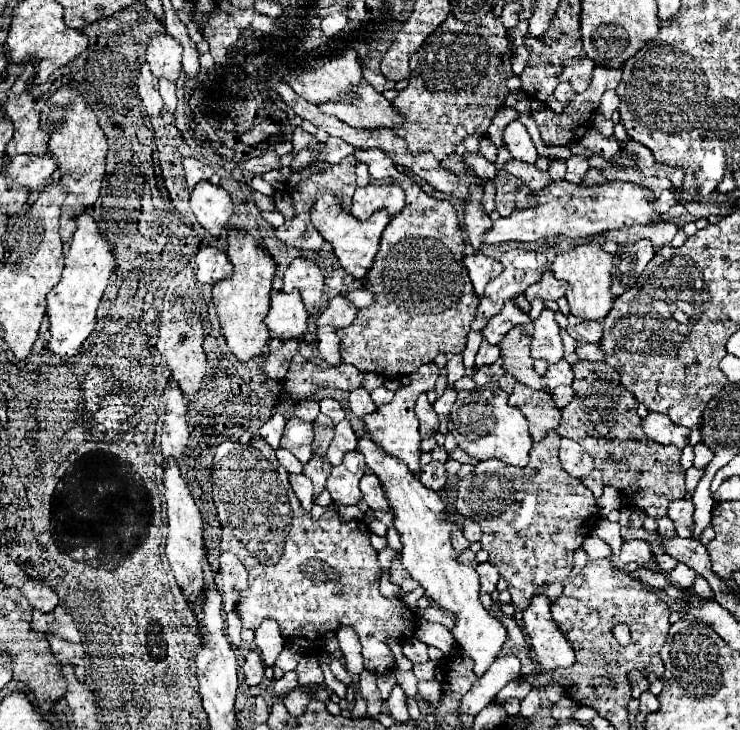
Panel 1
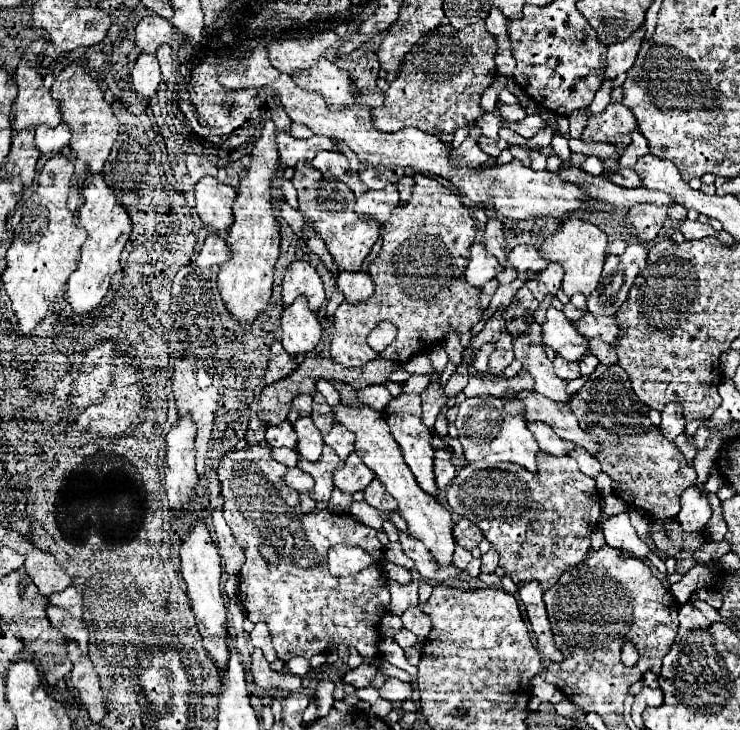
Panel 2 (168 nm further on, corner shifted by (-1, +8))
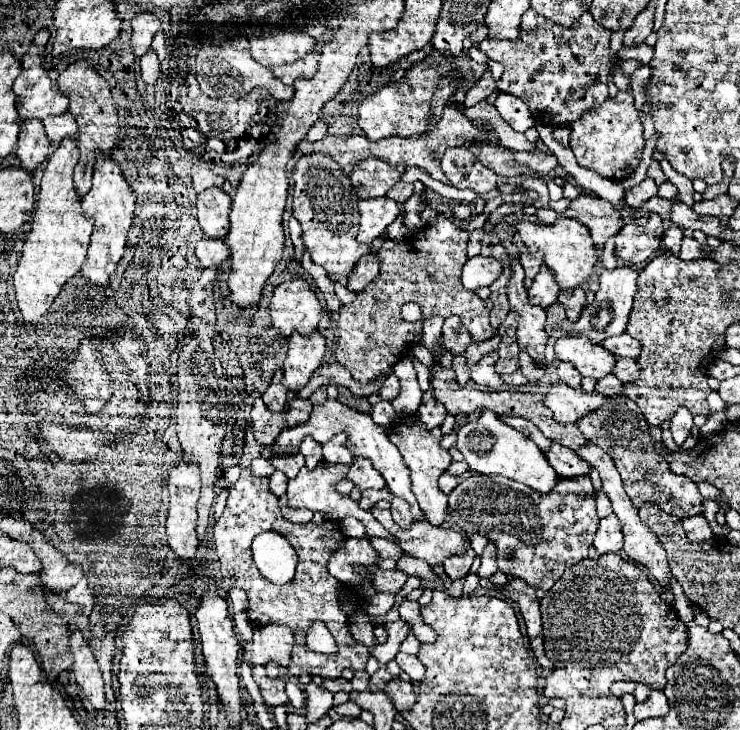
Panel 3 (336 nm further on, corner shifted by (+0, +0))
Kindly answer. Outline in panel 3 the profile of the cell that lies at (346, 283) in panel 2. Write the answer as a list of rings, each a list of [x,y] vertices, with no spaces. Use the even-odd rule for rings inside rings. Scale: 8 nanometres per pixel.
[[[376,252],[362,256],[358,260],[356,268],[354,268],[354,274],[348,280],[348,290],[352,290],[352,292],[364,290],[370,284],[370,280],[374,280],[376,274],[378,274],[378,256],[376,256]]]

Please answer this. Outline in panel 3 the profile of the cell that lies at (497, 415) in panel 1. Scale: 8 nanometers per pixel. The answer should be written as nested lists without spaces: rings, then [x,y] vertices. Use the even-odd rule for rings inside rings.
[[[490,414],[492,420],[478,420],[478,422],[468,422],[458,430],[458,450],[464,454],[466,462],[470,464],[472,472],[478,474],[500,474],[506,478],[512,478],[516,482],[522,482],[536,492],[550,492],[554,488],[554,482],[558,480],[558,474],[554,468],[546,462],[546,456],[536,448],[532,440],[522,436],[518,430],[506,426],[496,418],[496,414]]]

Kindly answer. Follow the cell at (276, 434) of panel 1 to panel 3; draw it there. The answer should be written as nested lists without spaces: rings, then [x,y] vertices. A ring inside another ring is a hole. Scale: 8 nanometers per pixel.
[[[296,454],[296,456],[274,456],[274,468],[284,472],[288,478],[298,476],[302,466],[304,466],[304,456],[302,454]]]

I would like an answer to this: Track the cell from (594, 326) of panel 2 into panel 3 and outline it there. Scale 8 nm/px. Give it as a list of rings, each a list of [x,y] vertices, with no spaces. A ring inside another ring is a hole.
[[[626,332],[624,334],[618,334],[618,336],[612,336],[608,340],[602,342],[604,348],[608,348],[614,356],[622,356],[622,358],[632,358],[632,360],[638,360],[640,356],[640,344],[638,340],[634,340],[632,336],[628,336]]]

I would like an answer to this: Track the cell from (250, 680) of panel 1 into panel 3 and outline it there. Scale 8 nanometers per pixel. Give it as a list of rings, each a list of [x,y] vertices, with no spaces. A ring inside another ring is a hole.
[[[256,666],[254,668],[254,680],[258,682],[258,686],[262,690],[262,696],[264,696],[264,702],[268,706],[278,706],[278,704],[286,704],[288,702],[288,696],[284,692],[284,680],[268,678],[264,666]]]

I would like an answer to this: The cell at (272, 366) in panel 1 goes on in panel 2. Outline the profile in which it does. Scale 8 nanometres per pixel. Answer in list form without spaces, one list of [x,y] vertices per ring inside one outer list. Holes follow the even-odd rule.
[[[273,342],[271,348],[269,348],[269,366],[267,366],[267,372],[265,372],[267,384],[273,384],[273,382],[281,380],[295,366],[297,366],[297,358],[295,356],[287,356],[285,348],[279,342]]]

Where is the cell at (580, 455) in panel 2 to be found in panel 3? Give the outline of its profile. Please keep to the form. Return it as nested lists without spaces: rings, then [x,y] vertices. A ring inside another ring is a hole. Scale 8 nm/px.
[[[552,442],[552,446],[544,454],[546,454],[546,460],[550,462],[550,466],[556,470],[556,474],[562,478],[582,476],[590,470],[588,462],[584,462],[576,452],[572,452],[570,448],[566,448],[558,442]]]

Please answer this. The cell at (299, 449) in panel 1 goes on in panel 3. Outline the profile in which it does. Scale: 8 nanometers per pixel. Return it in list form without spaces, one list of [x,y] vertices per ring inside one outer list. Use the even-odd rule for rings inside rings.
[[[304,438],[302,446],[300,446],[300,452],[302,452],[304,458],[306,458],[306,468],[308,468],[308,470],[310,470],[310,468],[316,468],[318,462],[322,460],[322,444],[314,442],[312,438]]]

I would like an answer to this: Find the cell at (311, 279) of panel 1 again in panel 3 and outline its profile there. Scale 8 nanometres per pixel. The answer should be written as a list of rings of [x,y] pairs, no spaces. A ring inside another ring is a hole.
[[[292,278],[276,286],[270,302],[270,316],[272,326],[284,338],[292,332],[310,334],[320,320],[320,302],[308,288],[306,280]]]

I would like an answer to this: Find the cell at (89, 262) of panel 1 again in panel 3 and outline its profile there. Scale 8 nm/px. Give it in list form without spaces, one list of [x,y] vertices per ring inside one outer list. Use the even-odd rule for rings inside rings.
[[[102,154],[96,156],[92,188],[82,198],[82,208],[88,218],[96,220],[96,224],[94,224],[94,232],[92,232],[90,246],[88,246],[88,258],[82,264],[80,272],[84,274],[88,282],[106,286],[110,274],[116,270],[116,264],[124,254],[126,236],[132,226],[134,208],[136,208],[136,194],[130,188],[128,180],[122,176],[122,168],[118,166],[118,162],[114,162],[110,156],[102,156]]]

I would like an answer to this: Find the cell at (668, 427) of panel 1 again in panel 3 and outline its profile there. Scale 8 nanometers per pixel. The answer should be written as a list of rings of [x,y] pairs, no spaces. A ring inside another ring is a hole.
[[[680,406],[678,412],[674,414],[674,418],[670,420],[670,424],[672,424],[670,430],[672,430],[674,442],[676,442],[678,446],[682,446],[684,440],[690,436],[690,428],[692,428],[692,414],[690,414],[684,406]]]

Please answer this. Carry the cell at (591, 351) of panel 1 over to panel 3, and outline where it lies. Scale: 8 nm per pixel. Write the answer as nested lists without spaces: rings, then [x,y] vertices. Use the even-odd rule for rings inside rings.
[[[618,358],[616,368],[614,368],[614,376],[616,376],[618,380],[622,380],[624,384],[634,382],[634,380],[638,378],[638,364],[636,364],[636,360]]]

